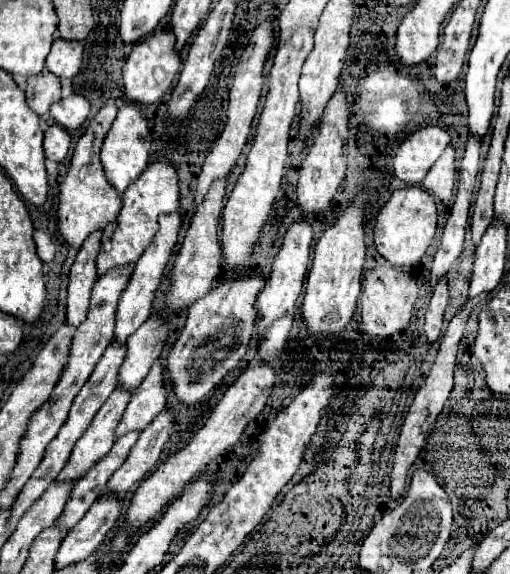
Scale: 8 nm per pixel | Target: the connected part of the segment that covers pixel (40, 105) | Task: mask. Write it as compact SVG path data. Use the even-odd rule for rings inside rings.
M42 71L40 75L28 79L28 83L26 83L26 103L42 119L46 119L50 115L50 105L58 103L60 99L62 99L60 97L60 79L56 75Z

